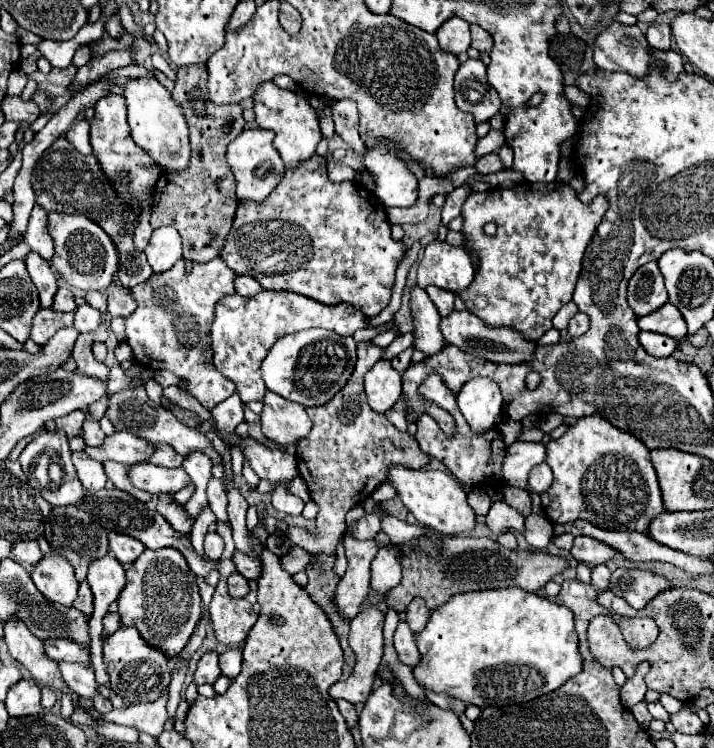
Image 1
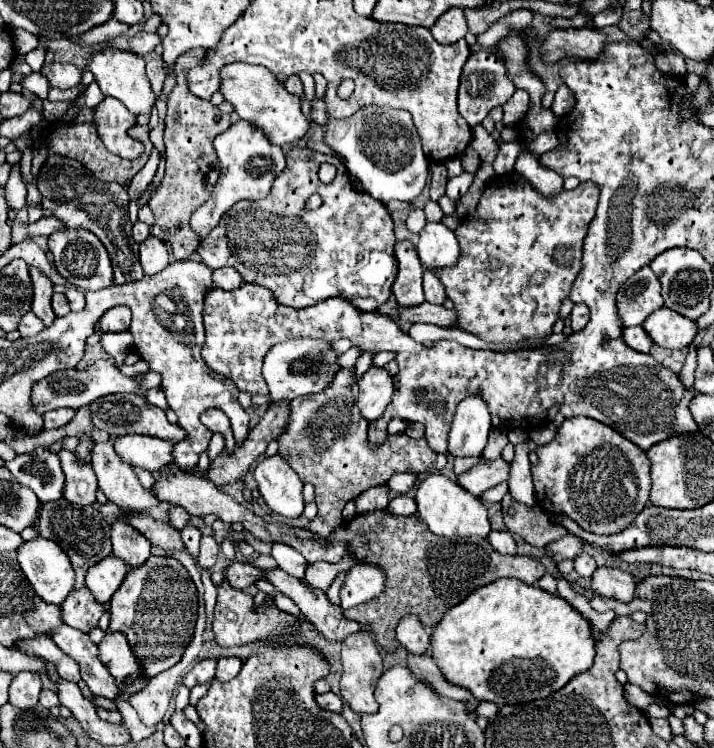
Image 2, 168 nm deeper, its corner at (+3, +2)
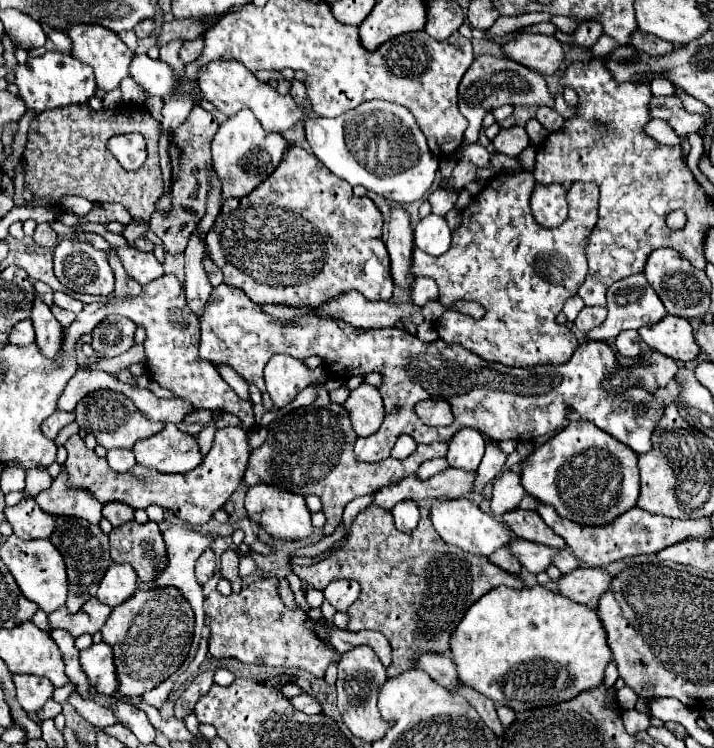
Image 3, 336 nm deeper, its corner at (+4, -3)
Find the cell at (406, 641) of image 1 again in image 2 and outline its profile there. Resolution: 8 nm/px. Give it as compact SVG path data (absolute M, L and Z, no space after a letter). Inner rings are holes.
M408 654L408 668L426 684L430 684L430 688L444 696L444 698L454 698L454 700L462 700L462 702L472 702L474 706L478 706L478 700L472 696L470 690L450 684L442 670L436 666L436 662L428 656L428 658L412 658L412 654Z

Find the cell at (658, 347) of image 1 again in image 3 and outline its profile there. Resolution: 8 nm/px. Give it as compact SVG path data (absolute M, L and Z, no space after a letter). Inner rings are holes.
M621 331L615 339L615 347L625 357L639 357L641 355L641 343L637 331Z

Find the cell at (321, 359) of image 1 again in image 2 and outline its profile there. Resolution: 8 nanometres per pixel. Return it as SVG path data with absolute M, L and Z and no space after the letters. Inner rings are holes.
M300 338L300 340L288 340L288 342L272 346L272 350L268 350L268 354L264 358L264 368L262 368L264 380L270 388L272 402L280 402L280 400L290 402L296 396L316 394L316 392L324 390L324 386L328 386L332 376L338 372L336 358L338 356L332 352L328 342L324 342L324 340ZM300 372L302 372L302 378L296 378L296 376L300 376Z

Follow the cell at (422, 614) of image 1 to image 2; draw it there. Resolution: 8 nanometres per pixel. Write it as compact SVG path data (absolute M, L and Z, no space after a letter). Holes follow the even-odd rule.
M408 614L408 618L402 618L400 626L396 628L396 638L414 656L430 654L430 632L424 630L424 626L420 626L412 614Z

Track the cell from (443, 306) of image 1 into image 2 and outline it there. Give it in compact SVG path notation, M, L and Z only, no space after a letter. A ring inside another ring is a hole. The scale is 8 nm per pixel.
M430 270L424 272L424 298L432 304L442 304L446 300L446 292L444 292L442 282Z

